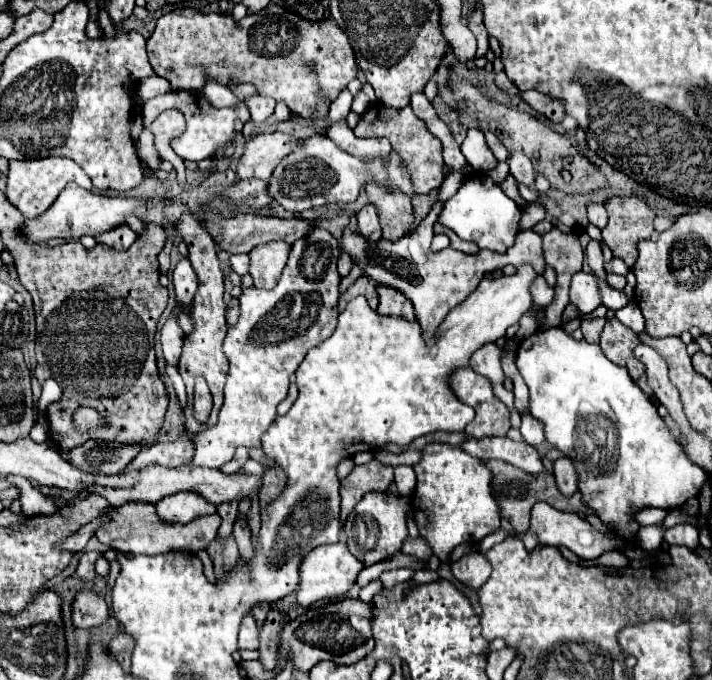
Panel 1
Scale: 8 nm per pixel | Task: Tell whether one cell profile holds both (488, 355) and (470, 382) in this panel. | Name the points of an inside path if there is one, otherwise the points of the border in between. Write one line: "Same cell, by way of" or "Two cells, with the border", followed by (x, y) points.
Two cells, with the border (469, 367), (473, 369), (475, 374), (484, 376), (491, 383), (493, 394), (510, 410)

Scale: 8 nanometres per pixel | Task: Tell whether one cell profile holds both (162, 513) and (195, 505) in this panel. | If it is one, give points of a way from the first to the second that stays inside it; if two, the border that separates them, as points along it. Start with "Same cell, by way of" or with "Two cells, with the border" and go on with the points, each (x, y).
Same cell, by way of (178, 510)

